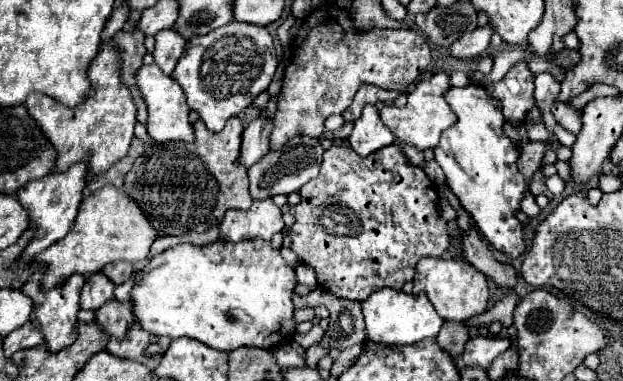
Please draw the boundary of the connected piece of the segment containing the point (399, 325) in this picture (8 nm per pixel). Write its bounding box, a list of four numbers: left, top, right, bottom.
[362,288,444,344]

